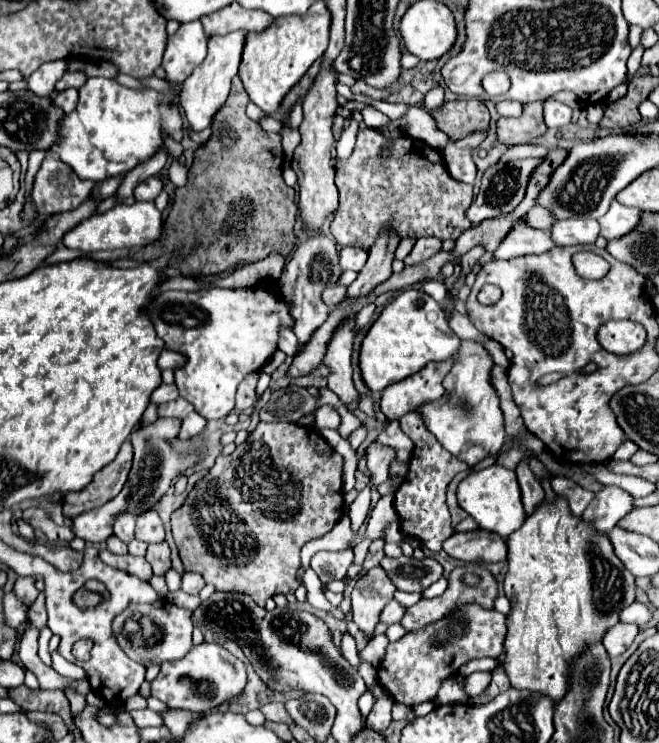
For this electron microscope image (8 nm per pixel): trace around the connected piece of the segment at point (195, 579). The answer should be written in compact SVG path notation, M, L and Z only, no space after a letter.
M192 572L182 574L182 590L186 594L198 594L202 586L204 586L204 578L200 574L192 574Z

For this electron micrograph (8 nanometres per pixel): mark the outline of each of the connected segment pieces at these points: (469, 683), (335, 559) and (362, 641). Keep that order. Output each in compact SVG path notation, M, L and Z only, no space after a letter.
M480 672L470 674L466 678L466 694L472 698L480 696L488 688L488 684L490 684L490 674L480 674Z
M338 550L338 552L316 552L310 560L312 570L320 576L322 582L328 580L342 580L346 576L348 566L352 564L352 550Z
M349 622L347 629L356 641L357 650L360 651L362 648L364 648L364 646L366 646L370 638L367 634L361 631L354 622Z

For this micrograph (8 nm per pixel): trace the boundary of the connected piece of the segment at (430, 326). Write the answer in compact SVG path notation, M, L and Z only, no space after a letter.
M404 290L390 304L384 306L380 316L370 326L360 346L362 380L370 392L382 392L386 386L396 384L428 362L442 362L452 358L460 348L460 338L448 326L440 304L422 290Z

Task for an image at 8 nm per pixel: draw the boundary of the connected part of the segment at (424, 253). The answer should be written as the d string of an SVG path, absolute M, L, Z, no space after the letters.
M418 238L414 248L410 250L410 254L404 258L406 266L412 264L420 264L424 260L428 260L432 254L436 254L442 248L442 242L438 238Z

